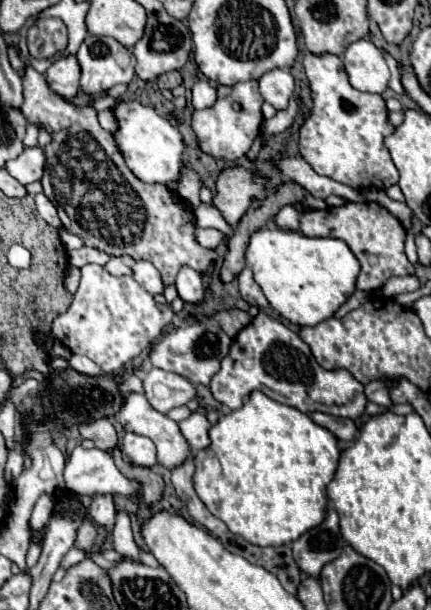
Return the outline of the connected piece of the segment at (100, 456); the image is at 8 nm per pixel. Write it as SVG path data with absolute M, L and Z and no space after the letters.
M76 447L68 457L64 471L66 487L78 495L100 495L116 491L136 499L142 493L142 483L124 477L110 453L102 449Z

